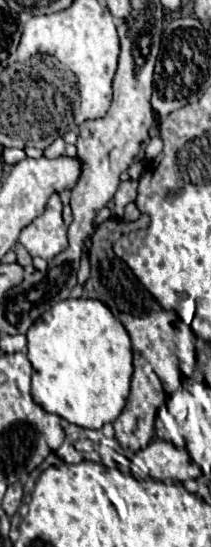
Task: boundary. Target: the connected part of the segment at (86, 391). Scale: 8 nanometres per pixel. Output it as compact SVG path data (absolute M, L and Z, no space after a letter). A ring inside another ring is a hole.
M64 299L64 301L58 301L54 307L50 307L46 313L42 313L42 317L38 321L34 321L34 325L26 331L26 337L28 337L28 359L32 363L32 397L34 401L48 413L54 413L54 415L60 415L62 419L66 419L68 423L74 423L78 427L86 427L86 429L102 429L104 423L112 423L120 411L124 409L126 405L126 399L128 399L128 393L130 393L131 377L133 374L133 354L131 347L131 340L124 329L124 325L114 319L114 315L110 313L110 309L98 301L98 299Z

